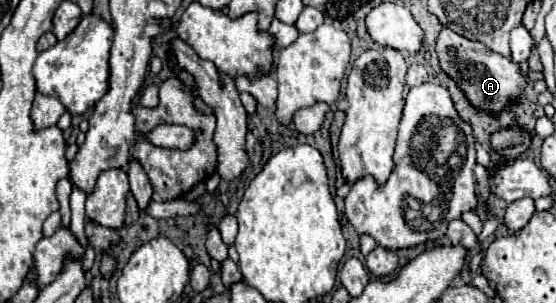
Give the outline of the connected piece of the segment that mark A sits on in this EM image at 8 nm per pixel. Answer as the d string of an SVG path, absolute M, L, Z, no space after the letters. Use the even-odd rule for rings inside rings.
M442 28L438 40L436 40L436 52L440 58L442 70L452 76L458 86L464 90L472 106L486 108L492 112L500 112L506 108L508 100L522 94L522 88L528 80L536 80L538 74L532 74L532 78L522 76L520 66L516 66L510 58L504 58L492 50L488 50L482 42L470 42L468 38L462 38L460 34Z

